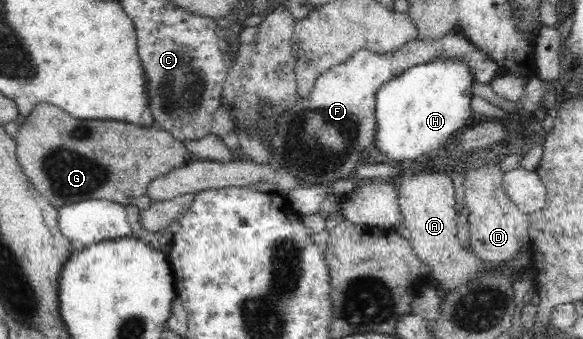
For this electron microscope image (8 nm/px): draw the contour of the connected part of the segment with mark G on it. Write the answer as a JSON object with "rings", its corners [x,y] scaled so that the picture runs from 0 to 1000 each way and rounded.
{"rings":[[[70,307],[60,313],[55,333],[45,345],[41,360],[31,372],[31,389],[27,395],[27,457],[31,460],[33,487],[39,516],[46,522],[53,546],[60,555],[62,566],[67,566],[94,617],[101,617],[118,602],[130,602],[142,590],[184,590],[208,602],[211,611],[220,605],[228,608],[235,584],[247,578],[249,560],[252,560],[252,543],[266,525],[276,525],[290,513],[290,507],[302,501],[304,496],[317,487],[317,466],[322,460],[322,442],[312,419],[307,419],[295,395],[290,395],[285,383],[273,378],[269,369],[261,366],[257,375],[235,372],[228,366],[218,366],[216,360],[201,357],[170,357],[170,354],[149,354],[137,351],[122,342],[117,330],[98,319],[87,307]]]}

